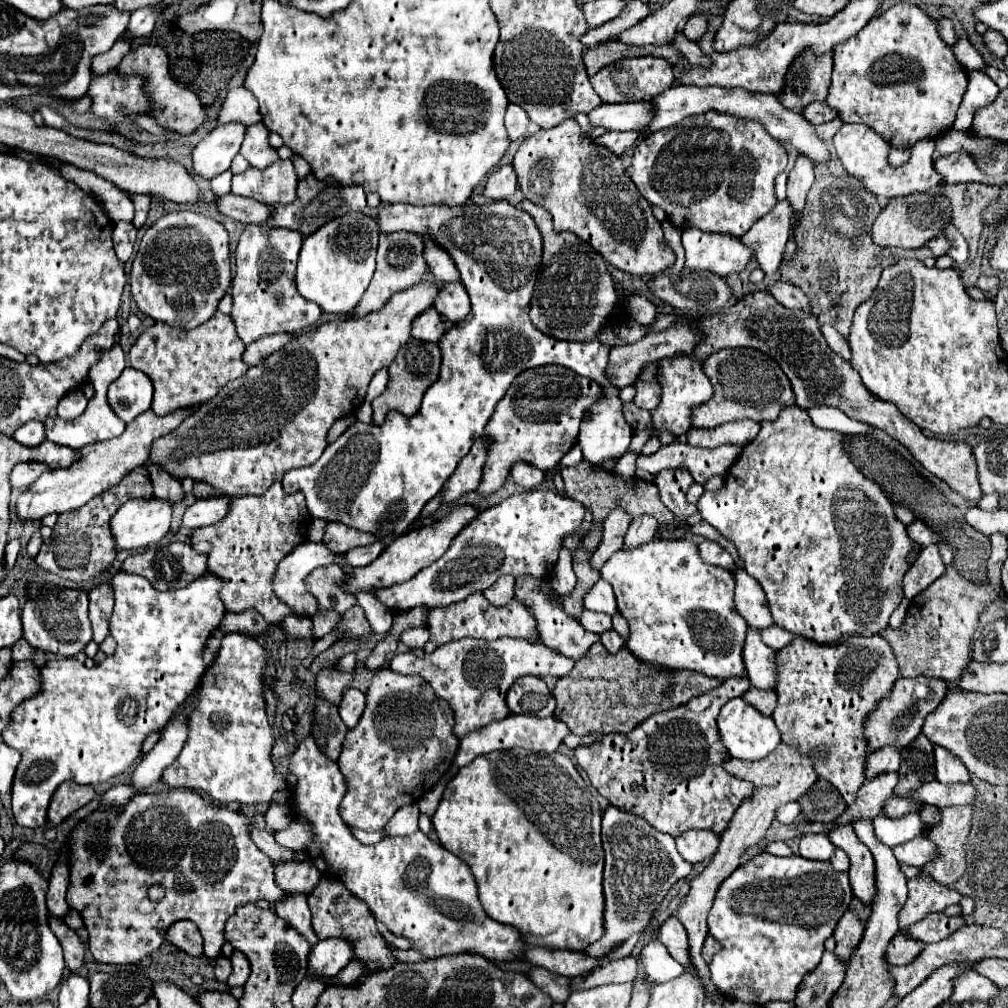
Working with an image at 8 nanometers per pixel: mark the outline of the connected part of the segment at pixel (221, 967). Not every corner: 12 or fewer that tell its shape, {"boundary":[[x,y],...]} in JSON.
{"boundary":[[218,957],[216,979],[224,983],[232,973],[230,959]]}

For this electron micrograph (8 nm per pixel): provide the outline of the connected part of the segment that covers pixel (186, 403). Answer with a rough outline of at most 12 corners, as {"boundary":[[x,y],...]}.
{"boundary":[[216,311],[192,331],[144,329],[130,365],[152,411],[210,401],[244,375],[244,343]]}

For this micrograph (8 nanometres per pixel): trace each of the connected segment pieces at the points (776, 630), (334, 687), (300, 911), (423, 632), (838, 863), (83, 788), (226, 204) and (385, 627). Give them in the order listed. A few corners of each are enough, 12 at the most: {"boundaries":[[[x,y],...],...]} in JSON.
{"boundaries":[[[778,625],[762,629],[762,639],[774,651],[790,645],[794,633]],[[326,667],[316,677],[316,694],[339,706],[354,673]],[[288,893],[274,905],[312,945],[318,943],[310,927],[304,893]],[[410,627],[400,641],[408,649],[424,647],[428,629]],[[842,849],[834,851],[830,863],[836,871],[848,871],[848,855]],[[64,781],[52,797],[48,823],[60,825],[88,805],[90,785]],[[232,193],[216,199],[224,217],[262,225],[270,207]],[[356,595],[374,633],[390,631],[394,615],[374,595]]]}

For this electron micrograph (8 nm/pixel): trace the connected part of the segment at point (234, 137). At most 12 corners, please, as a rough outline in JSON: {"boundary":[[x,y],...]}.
{"boundary":[[228,123],[192,151],[194,173],[212,179],[230,169],[246,127]]}

